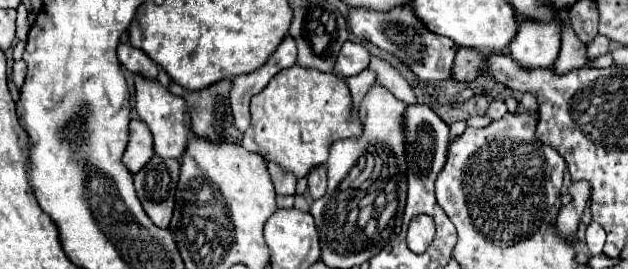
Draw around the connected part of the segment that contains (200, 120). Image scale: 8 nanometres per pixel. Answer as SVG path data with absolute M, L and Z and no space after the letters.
M223 79L201 91L187 91L177 83L169 89L173 95L183 97L193 121L195 137L205 137L213 143L239 143L241 131L233 125L233 115L227 105L231 79Z

